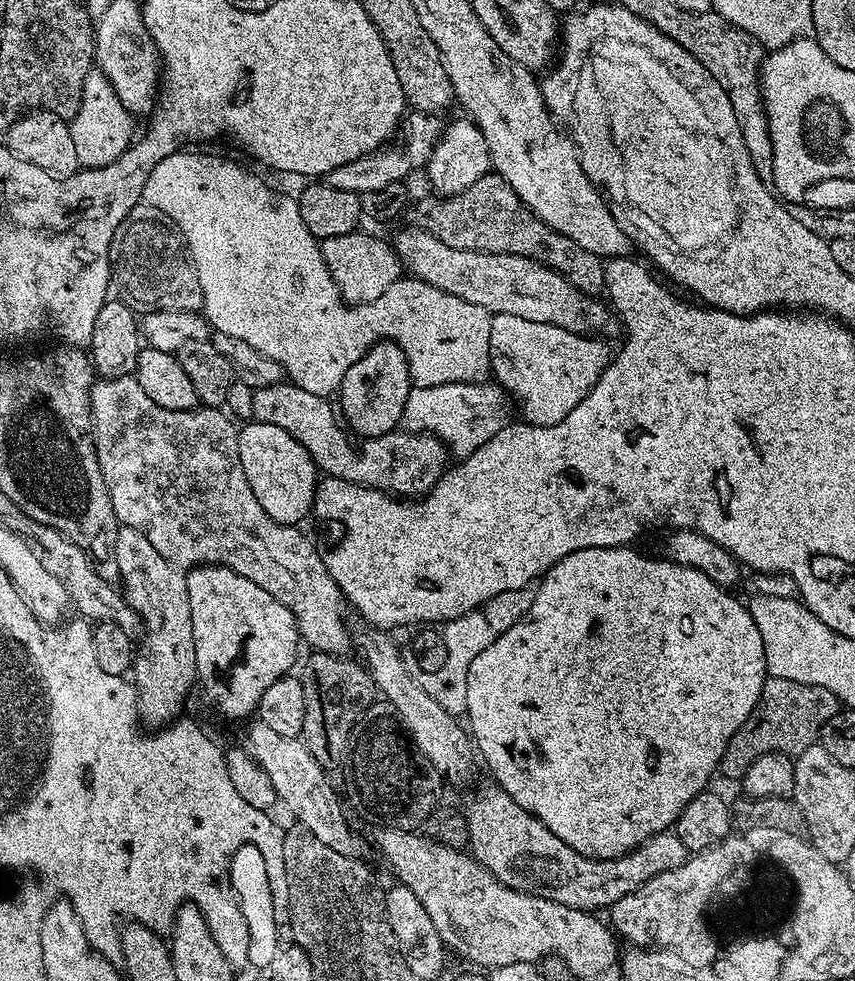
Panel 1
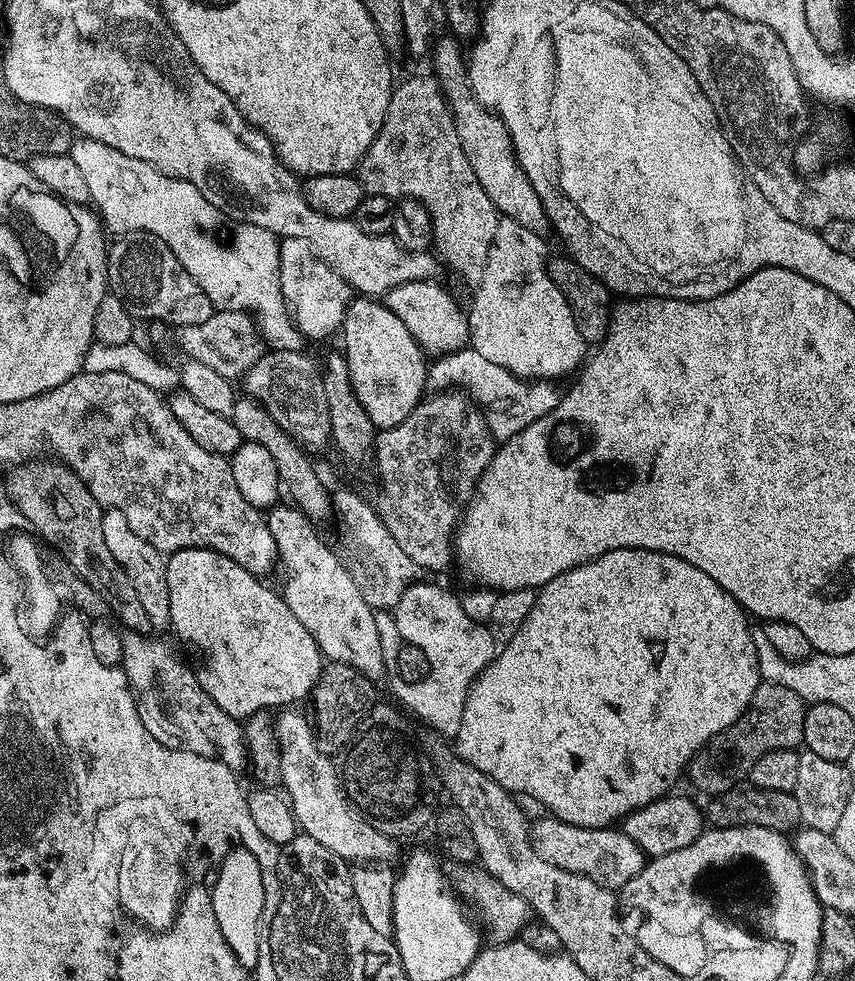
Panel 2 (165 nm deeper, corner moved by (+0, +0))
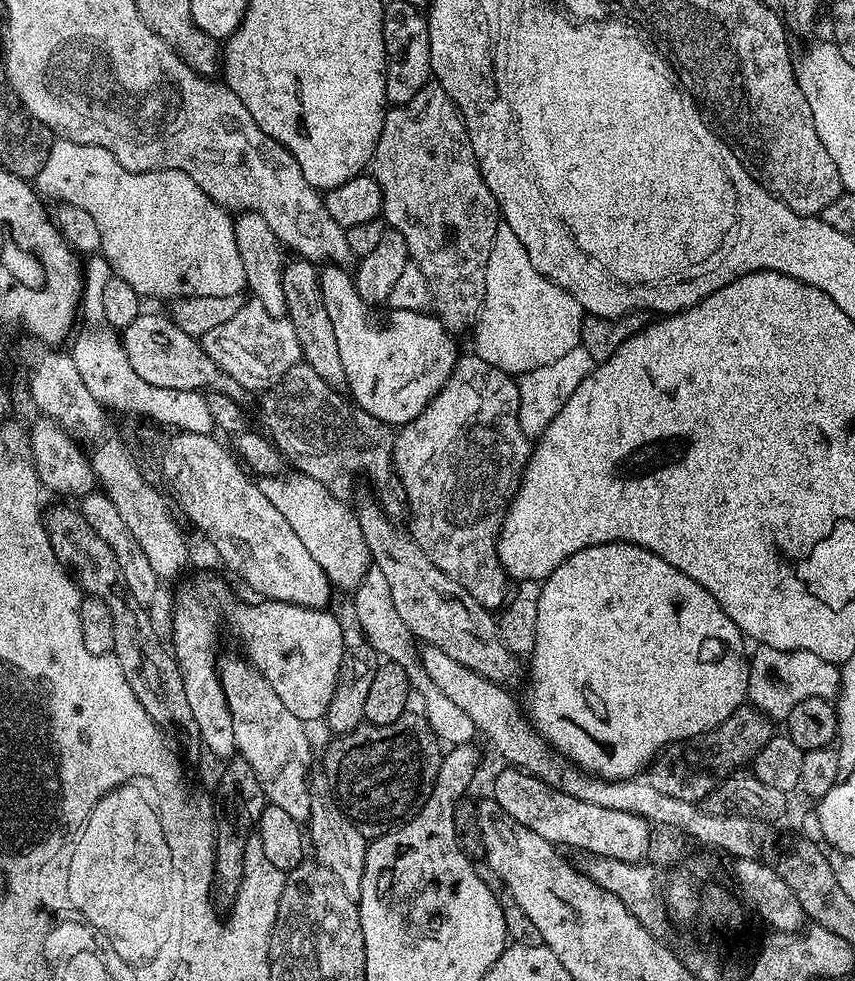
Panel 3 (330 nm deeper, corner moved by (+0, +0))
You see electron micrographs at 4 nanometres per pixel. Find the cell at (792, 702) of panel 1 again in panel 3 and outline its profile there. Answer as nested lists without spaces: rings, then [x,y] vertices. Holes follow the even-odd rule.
[[[742,706],[726,718],[718,728],[711,728],[709,732],[702,736],[694,736],[690,740],[679,744],[669,744],[655,761],[648,765],[646,769],[646,783],[657,788],[661,794],[670,794],[670,798],[682,798],[691,804],[702,802],[719,784],[724,783],[729,776],[739,773],[743,766],[751,765],[752,759],[770,742],[774,734],[773,721],[753,706]]]

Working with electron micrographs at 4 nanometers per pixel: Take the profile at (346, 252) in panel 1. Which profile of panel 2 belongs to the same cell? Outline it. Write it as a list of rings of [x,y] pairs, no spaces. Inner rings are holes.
[[[283,238],[279,241],[279,245],[280,293],[284,295],[284,303],[288,305],[292,321],[296,323],[296,329],[300,331],[300,335],[305,341],[324,340],[335,328],[337,331],[343,325],[348,305],[354,299],[352,287],[333,268],[326,266],[326,262],[322,262],[302,238]]]

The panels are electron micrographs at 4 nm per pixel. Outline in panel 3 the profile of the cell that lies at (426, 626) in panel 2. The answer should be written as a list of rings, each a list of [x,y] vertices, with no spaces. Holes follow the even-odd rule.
[[[371,565],[358,587],[355,589],[354,612],[356,618],[365,634],[365,641],[383,659],[391,663],[398,664],[406,670],[409,685],[416,691],[420,692],[422,698],[422,714],[427,718],[428,725],[435,733],[438,740],[448,744],[468,744],[476,736],[476,727],[470,718],[453,701],[442,694],[429,675],[426,674],[425,668],[420,662],[419,649],[415,637],[406,627],[402,618],[398,615],[398,610],[394,607],[394,600],[391,597],[390,586],[387,585],[387,579],[382,570],[376,565]]]

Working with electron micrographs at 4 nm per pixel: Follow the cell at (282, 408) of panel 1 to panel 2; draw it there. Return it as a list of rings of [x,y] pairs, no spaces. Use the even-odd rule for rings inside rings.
[[[440,390],[435,394],[429,395],[420,401],[420,405],[406,419],[398,422],[398,426],[383,429],[377,435],[376,447],[374,449],[374,469],[376,468],[377,474],[380,475],[380,504],[378,503],[378,513],[387,530],[394,536],[395,541],[398,542],[399,546],[402,546],[403,552],[405,552],[407,557],[414,558],[414,561],[418,562],[421,566],[428,567],[434,574],[440,574],[440,571],[448,563],[453,563],[454,537],[457,527],[464,515],[464,509],[468,507],[468,503],[471,502],[477,486],[480,485],[482,474],[486,470],[486,466],[492,461],[492,456],[495,454],[497,447],[497,441],[492,439],[492,431],[488,429],[488,423],[483,412],[460,390]]]

